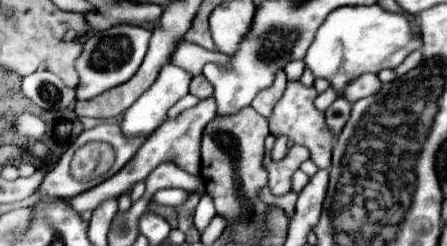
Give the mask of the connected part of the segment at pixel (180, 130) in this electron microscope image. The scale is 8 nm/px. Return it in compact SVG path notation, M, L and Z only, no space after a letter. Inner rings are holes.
M210 97L210 99L200 101L194 109L184 111L179 115L179 118L174 120L167 119L146 139L140 147L140 151L118 173L114 173L110 179L102 181L100 185L84 191L80 195L74 195L72 199L64 199L64 201L80 215L84 211L94 211L102 201L118 197L118 195L126 193L134 183L144 181L148 177L148 173L152 169L156 169L160 163L164 163L164 161L176 163L180 169L188 171L190 175L200 175L200 135L202 135L204 127L214 119L214 115L216 115L216 103Z

